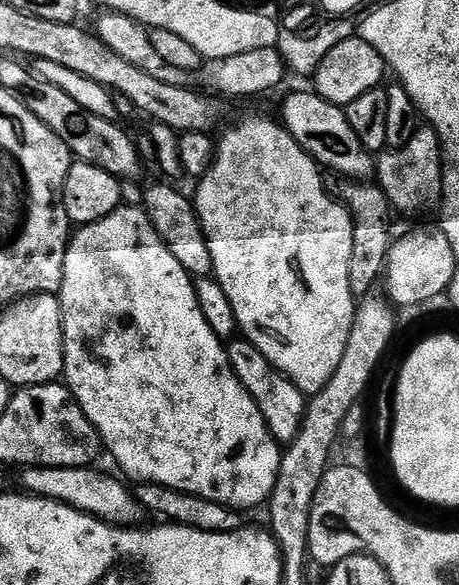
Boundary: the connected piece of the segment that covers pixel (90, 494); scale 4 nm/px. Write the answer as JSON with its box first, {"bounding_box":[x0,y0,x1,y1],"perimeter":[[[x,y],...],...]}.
{"bounding_box":[21,467,146,528],"perimeter":[[[27,467],[21,474],[21,484],[27,493],[35,497],[48,498],[64,503],[82,514],[99,518],[107,525],[119,528],[134,528],[146,518],[145,510],[138,500],[114,478],[108,478],[89,467],[76,469],[48,469],[46,467]]]}

